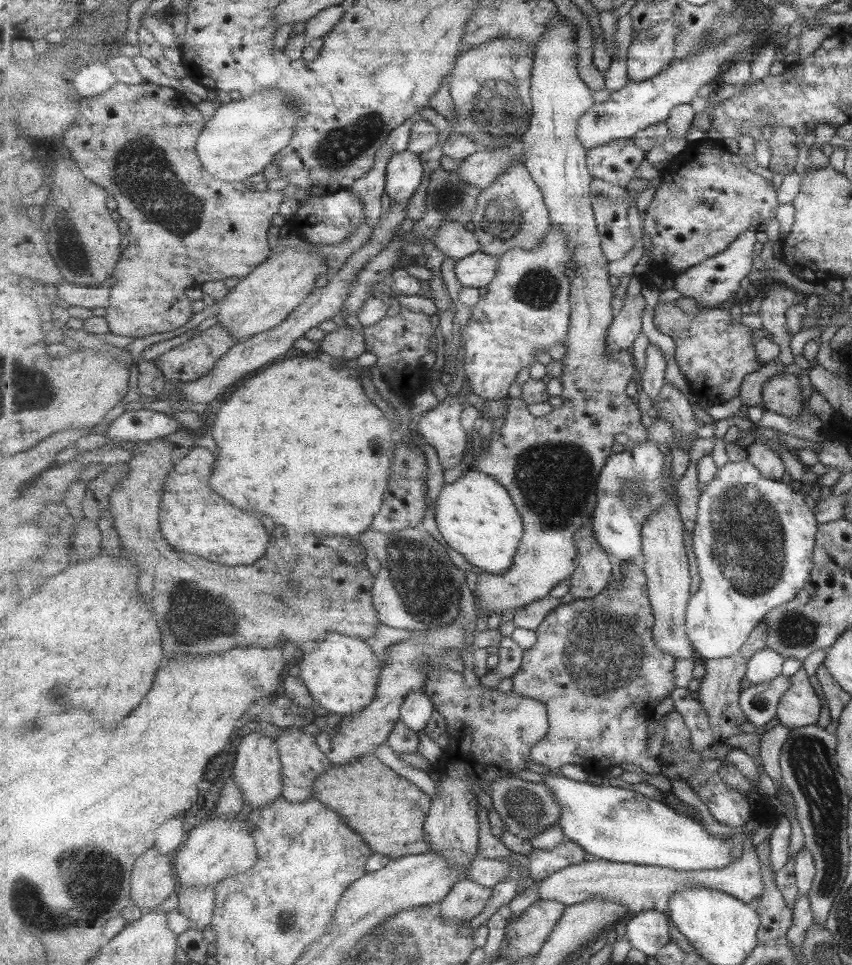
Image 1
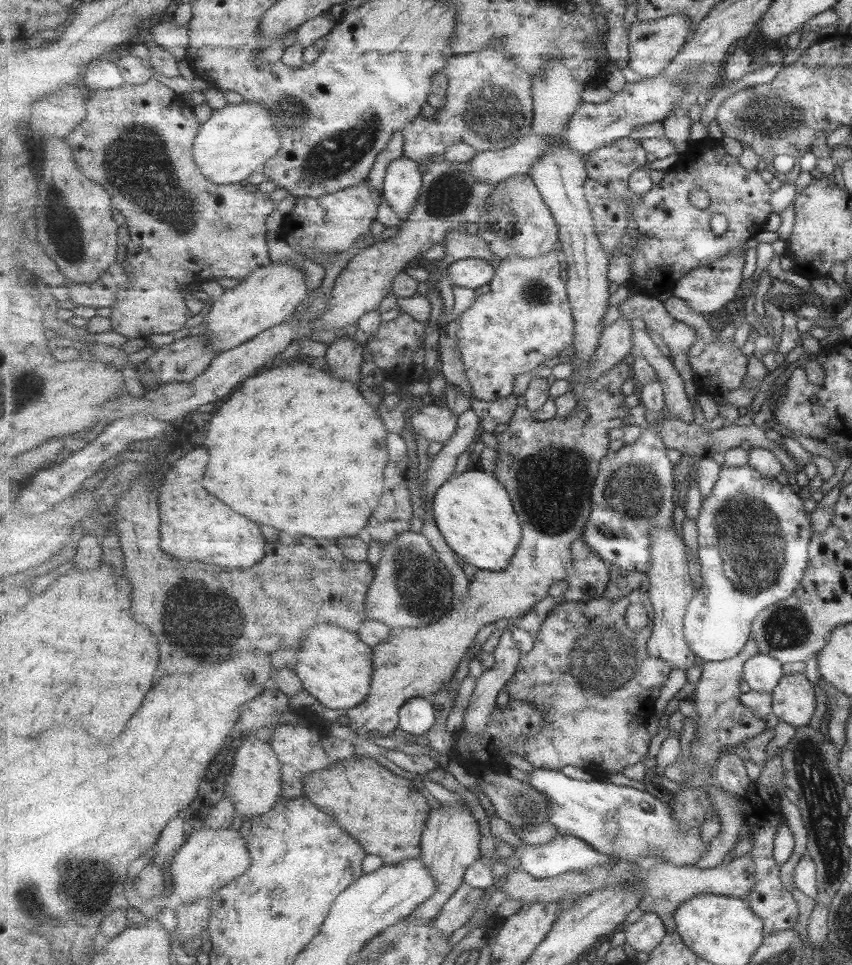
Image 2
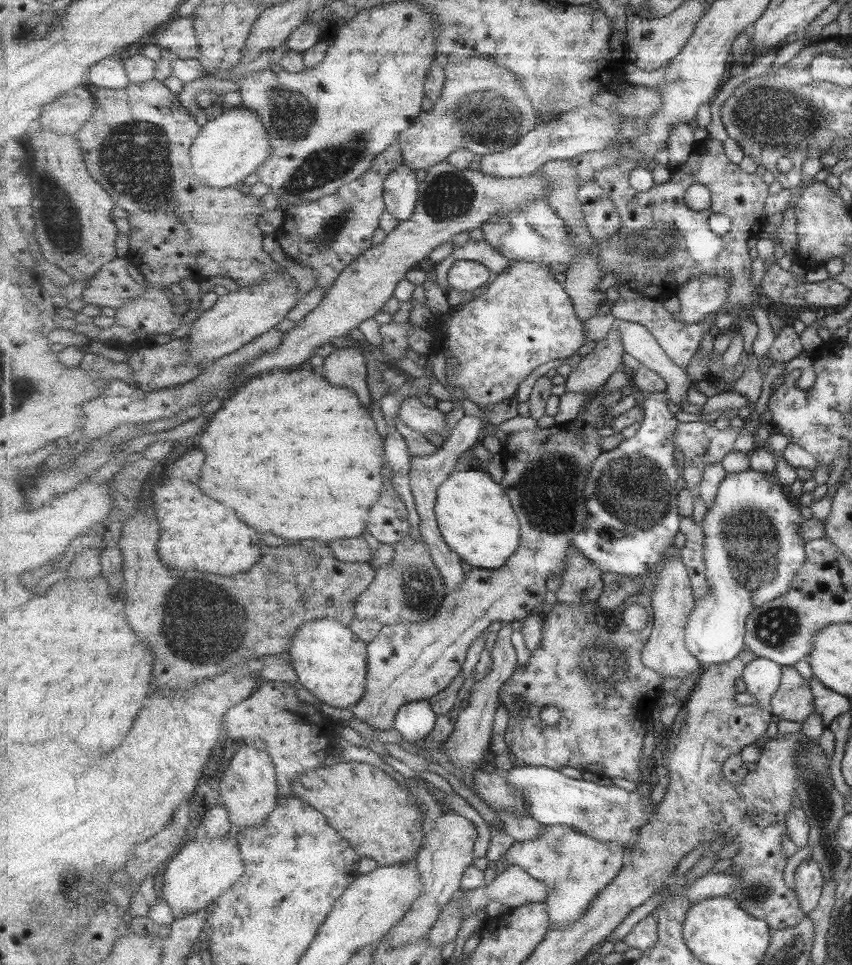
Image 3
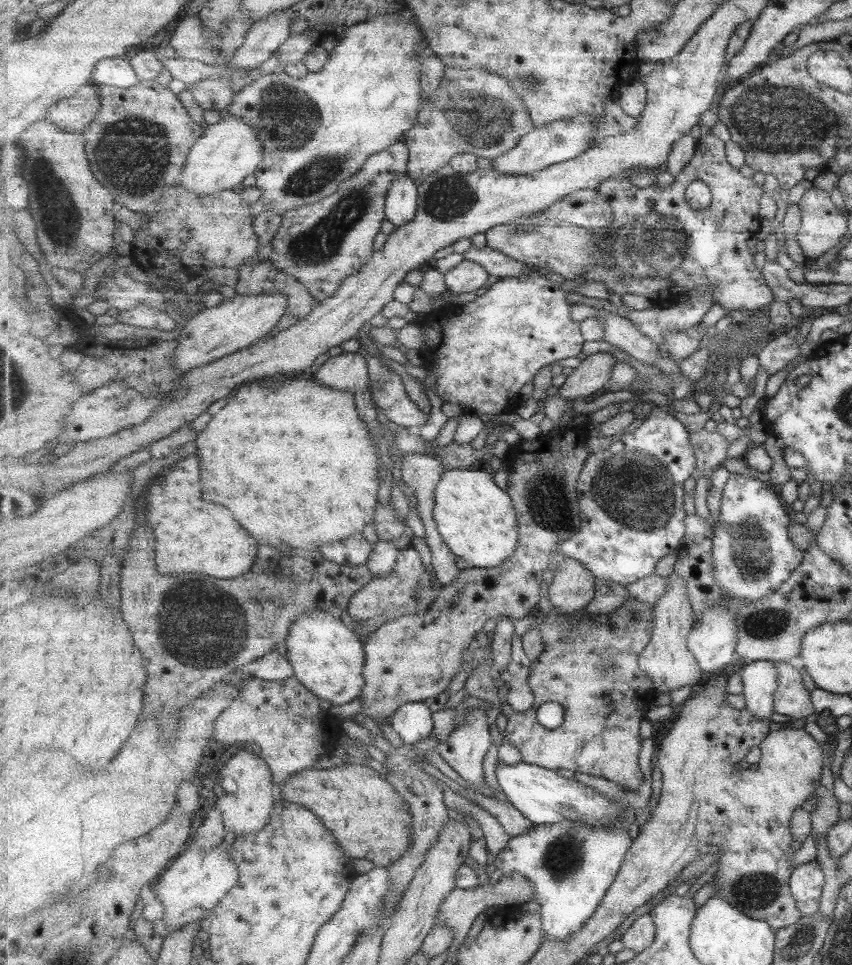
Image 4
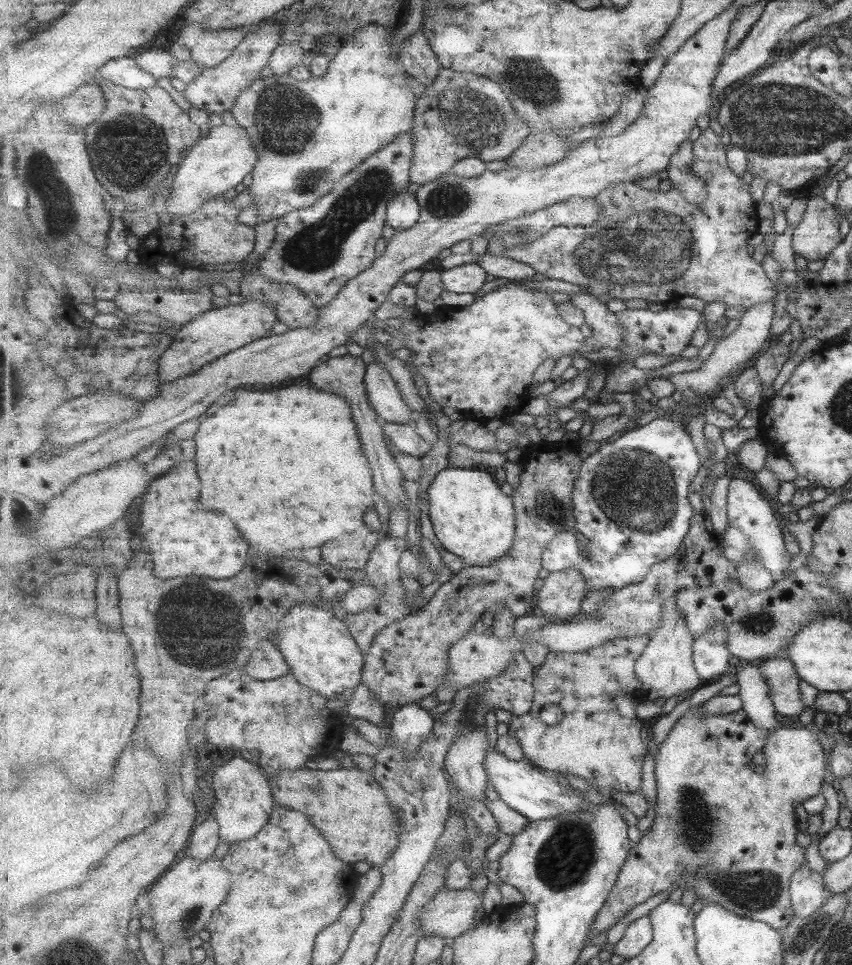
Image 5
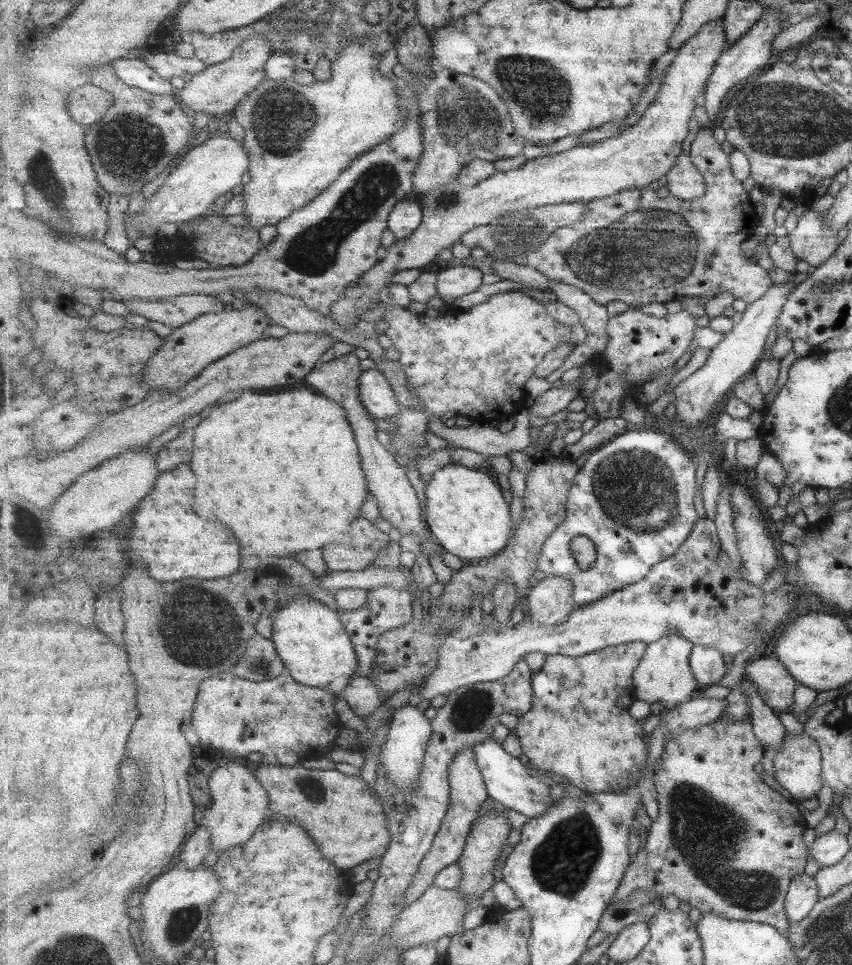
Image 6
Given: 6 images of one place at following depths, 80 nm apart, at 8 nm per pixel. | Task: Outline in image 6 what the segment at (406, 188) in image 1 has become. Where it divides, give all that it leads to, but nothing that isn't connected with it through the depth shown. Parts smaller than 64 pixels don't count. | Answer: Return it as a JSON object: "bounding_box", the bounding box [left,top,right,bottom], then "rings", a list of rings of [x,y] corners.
{"bounding_box":[388,199,423,239],"rings":[[[405,199],[391,209],[388,228],[397,239],[405,238],[419,228],[423,215],[422,205]]]}

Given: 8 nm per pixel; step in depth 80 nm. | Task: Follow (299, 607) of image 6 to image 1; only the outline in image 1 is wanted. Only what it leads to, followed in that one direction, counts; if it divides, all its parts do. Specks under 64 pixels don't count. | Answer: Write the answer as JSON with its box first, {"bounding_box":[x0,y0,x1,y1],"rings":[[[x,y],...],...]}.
{"bounding_box":[301,632,384,714],"rings":[[[330,632],[327,639],[316,642],[313,652],[303,655],[301,679],[318,704],[330,713],[358,714],[378,696],[378,684],[384,671],[381,658],[363,639]]]}

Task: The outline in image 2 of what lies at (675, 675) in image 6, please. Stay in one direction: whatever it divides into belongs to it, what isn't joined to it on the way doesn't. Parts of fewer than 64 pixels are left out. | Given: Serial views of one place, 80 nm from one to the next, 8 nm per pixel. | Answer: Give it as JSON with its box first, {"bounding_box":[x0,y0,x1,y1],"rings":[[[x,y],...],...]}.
{"bounding_box":[647,528,701,669],"rings":[[[655,528],[651,536],[651,560],[653,566],[647,573],[649,576],[650,599],[654,612],[654,632],[650,639],[649,653],[654,658],[667,661],[672,668],[687,669],[700,664],[701,661],[687,644],[685,624],[686,612],[690,602],[696,597],[697,591],[690,572],[690,560],[683,538],[677,534],[677,528]]]}

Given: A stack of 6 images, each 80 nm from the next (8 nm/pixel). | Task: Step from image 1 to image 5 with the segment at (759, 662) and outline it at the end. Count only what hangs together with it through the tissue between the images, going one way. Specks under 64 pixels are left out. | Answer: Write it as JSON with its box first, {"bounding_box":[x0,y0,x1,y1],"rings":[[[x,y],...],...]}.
{"bounding_box":[737,663,779,735],"rings":[[[759,663],[741,664],[737,669],[739,695],[743,699],[743,710],[753,722],[770,735],[779,729],[776,706],[770,695],[770,682]]]}

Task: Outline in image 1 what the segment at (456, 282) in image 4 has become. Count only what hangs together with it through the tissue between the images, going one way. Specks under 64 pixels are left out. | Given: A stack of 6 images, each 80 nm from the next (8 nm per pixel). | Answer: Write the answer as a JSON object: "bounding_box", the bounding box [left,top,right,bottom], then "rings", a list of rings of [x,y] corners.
{"bounding_box":[455,253,500,287],"rings":[[[480,253],[466,256],[455,262],[456,276],[463,287],[488,287],[498,275],[500,259],[493,255]]]}

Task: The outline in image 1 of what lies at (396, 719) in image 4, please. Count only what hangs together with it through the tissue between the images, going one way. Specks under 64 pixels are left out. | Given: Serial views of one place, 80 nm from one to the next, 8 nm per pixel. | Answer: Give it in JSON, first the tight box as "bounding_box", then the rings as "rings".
{"bounding_box":[399,691,434,730],"rings":[[[411,691],[407,693],[399,712],[400,719],[413,730],[423,730],[433,714],[434,704],[423,691]]]}

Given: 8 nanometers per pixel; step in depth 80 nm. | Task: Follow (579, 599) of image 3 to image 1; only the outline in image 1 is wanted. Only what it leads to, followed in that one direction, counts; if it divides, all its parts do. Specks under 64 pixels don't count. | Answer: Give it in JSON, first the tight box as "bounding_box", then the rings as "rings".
{"bounding_box":[570,521,613,599],"rings":[[[592,521],[575,536],[575,544],[579,550],[578,568],[570,578],[570,594],[575,599],[596,597],[613,582],[613,558],[595,538]]]}

